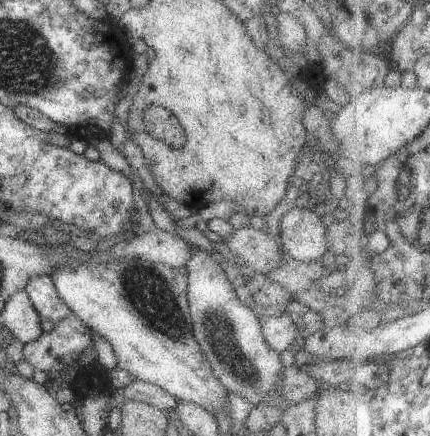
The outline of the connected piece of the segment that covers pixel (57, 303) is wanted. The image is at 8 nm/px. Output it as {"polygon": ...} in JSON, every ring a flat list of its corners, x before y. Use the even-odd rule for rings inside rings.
{"polygon":[[49,275,32,276,23,289,42,319,49,319,52,323,60,321,72,312,68,306,58,297]]}

